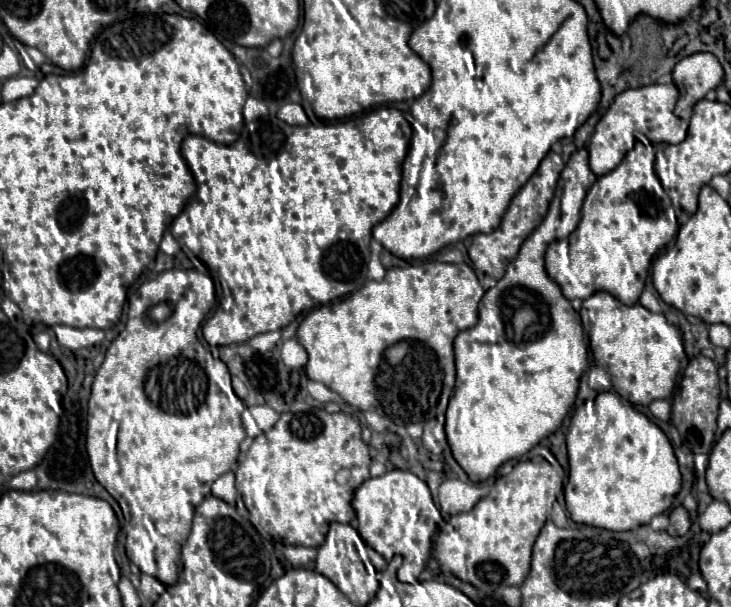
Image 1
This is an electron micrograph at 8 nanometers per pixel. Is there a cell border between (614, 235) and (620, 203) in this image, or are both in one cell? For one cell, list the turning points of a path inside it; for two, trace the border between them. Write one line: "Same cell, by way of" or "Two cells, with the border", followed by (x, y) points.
Same cell, by way of (618, 234)

